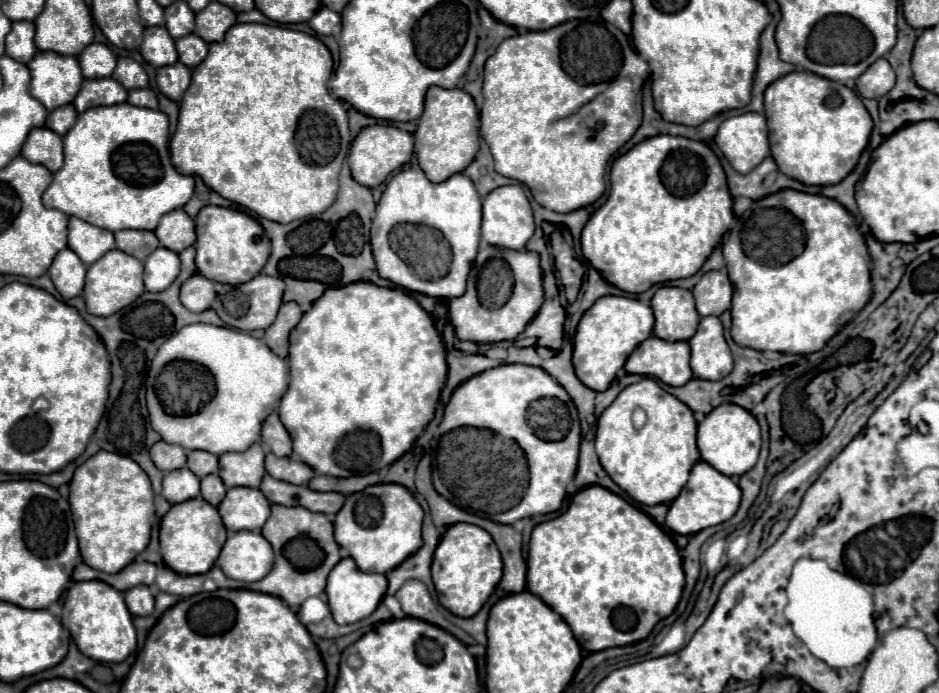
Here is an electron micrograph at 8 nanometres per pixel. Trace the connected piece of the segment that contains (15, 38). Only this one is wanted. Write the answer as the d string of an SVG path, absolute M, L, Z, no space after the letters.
M12 22L12 30L6 36L6 54L24 64L28 64L34 58L36 46L32 22Z

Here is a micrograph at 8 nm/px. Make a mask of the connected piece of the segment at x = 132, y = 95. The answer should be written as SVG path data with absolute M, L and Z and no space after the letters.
M144 88L144 90L130 90L128 92L128 102L134 104L134 106L140 106L140 108L158 108L158 100L156 100L156 94L150 90L150 88Z

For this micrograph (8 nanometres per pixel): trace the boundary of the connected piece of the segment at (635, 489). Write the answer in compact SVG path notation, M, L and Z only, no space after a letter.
M642 378L626 386L598 418L596 454L608 476L636 502L646 506L670 504L678 498L692 466L700 460L696 437L697 422L690 408L662 390L652 378Z

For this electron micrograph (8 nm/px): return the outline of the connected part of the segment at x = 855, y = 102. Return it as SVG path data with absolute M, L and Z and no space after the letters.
M792 72L770 84L770 88L766 88L764 116L768 120L772 158L776 160L782 174L802 184L828 186L842 182L858 164L858 158L866 148L872 132L872 118L864 108L860 96L844 84L826 80L812 72Z

